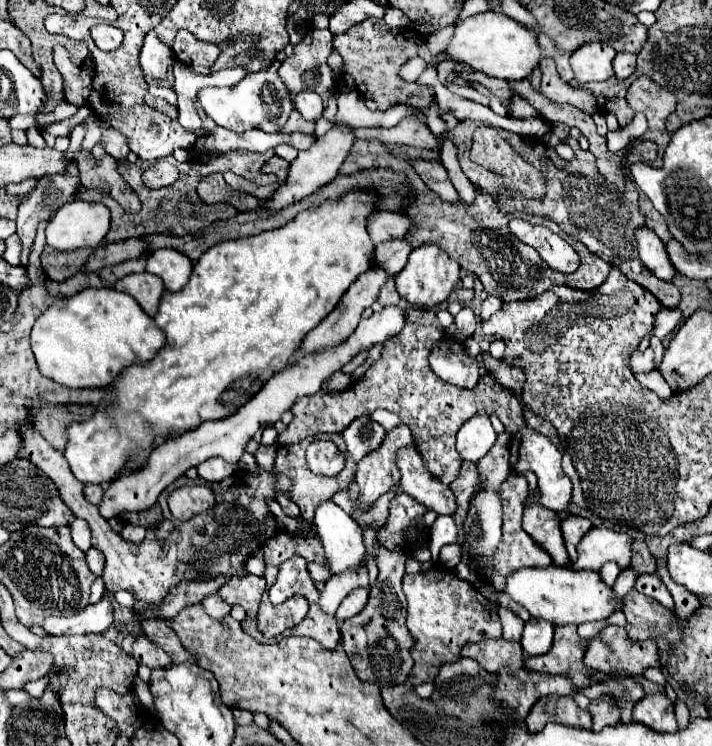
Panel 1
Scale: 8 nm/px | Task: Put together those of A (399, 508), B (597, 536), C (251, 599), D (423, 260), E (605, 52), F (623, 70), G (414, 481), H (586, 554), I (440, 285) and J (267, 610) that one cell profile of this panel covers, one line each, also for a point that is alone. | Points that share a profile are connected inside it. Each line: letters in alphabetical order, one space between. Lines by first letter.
A
B H
C
D I
E
F
G
J

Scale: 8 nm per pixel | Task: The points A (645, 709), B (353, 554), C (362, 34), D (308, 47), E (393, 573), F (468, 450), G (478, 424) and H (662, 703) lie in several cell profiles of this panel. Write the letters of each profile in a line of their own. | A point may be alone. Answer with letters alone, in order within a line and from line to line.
A H
B
C
D
E
F G

